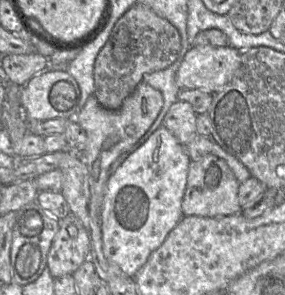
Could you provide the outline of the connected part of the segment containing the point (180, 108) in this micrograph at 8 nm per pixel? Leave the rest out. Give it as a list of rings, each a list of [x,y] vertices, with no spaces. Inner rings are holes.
[[[176,101],[167,111],[162,126],[168,129],[183,145],[187,144],[196,133],[198,114],[185,101]]]

